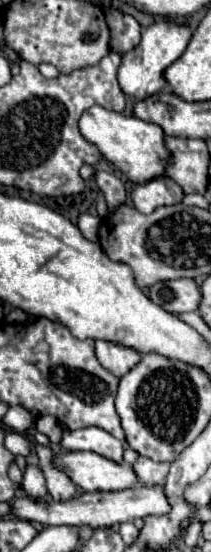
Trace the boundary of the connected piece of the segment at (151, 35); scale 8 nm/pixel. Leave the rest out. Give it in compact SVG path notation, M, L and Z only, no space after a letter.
M155 22L143 30L141 44L133 48L131 52L123 54L123 62L119 68L119 86L125 94L135 96L137 100L143 100L147 96L153 96L161 92L167 86L165 70L185 52L193 30L187 24L175 24L175 22Z

